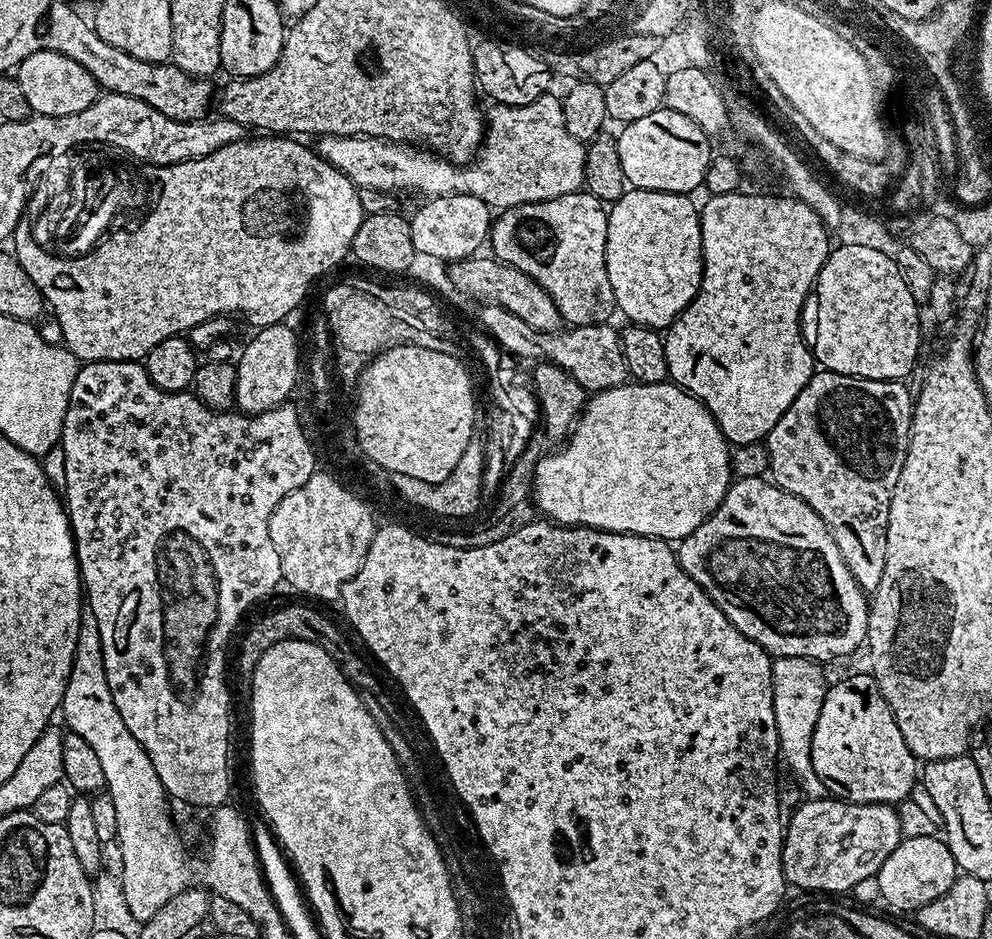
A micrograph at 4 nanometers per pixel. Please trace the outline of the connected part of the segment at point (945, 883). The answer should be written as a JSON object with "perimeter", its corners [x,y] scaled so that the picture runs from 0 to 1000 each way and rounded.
{"perimeter":[[[943,888],[908,894],[907,899],[897,909],[897,914],[889,918],[887,928],[881,934],[881,941],[887,945],[888,956],[897,966],[919,973],[929,965],[954,953],[965,932],[962,909],[958,909],[955,898]]]}

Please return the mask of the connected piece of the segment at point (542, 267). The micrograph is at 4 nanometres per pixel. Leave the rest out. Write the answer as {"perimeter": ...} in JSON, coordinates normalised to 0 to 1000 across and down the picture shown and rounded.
{"perimeter":[[[586,202],[507,223],[496,235],[494,268],[499,276],[538,296],[558,317],[570,346],[612,345],[618,340],[617,332],[619,337],[622,331],[619,309],[611,292],[612,244],[610,214]]]}

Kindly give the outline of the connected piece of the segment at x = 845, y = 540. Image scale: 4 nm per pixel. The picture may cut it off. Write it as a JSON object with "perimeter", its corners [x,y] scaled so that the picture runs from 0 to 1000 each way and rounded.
{"perimeter":[[[830,394],[820,395],[819,400],[808,411],[804,424],[796,428],[792,441],[780,449],[780,454],[772,465],[772,476],[774,478],[774,503],[778,514],[783,515],[788,522],[808,530],[829,556],[833,556],[835,567],[841,573],[853,603],[863,614],[870,614],[870,609],[882,610],[888,604],[889,597],[893,594],[893,564],[895,563],[895,553],[897,552],[897,535],[901,526],[901,518],[905,518],[905,505],[909,505],[909,496],[913,492],[915,482],[915,468],[919,461],[919,437],[921,433],[921,422],[915,419],[914,408],[905,405],[874,405],[864,400],[854,400],[844,396],[833,396]]]}

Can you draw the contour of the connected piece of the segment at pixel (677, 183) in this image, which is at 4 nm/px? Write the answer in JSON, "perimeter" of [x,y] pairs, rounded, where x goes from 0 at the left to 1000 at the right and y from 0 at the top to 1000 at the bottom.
{"perimeter":[[[664,115],[659,117],[659,121],[651,121],[651,126],[643,126],[643,130],[635,130],[628,133],[624,137],[621,145],[621,154],[623,155],[623,168],[627,168],[627,181],[631,185],[634,197],[638,200],[650,200],[651,202],[659,202],[660,204],[689,204],[691,207],[701,206],[701,200],[704,201],[709,197],[712,190],[712,181],[716,177],[720,159],[718,159],[719,150],[708,138],[708,134],[704,134],[704,130],[696,130],[696,126],[692,126],[692,121],[683,121],[683,117],[675,117],[674,115]]]}

